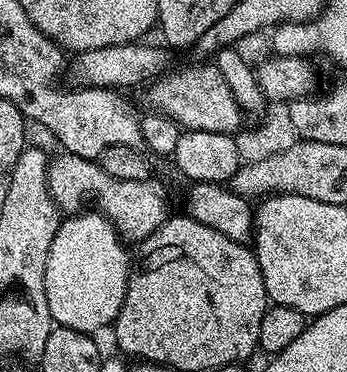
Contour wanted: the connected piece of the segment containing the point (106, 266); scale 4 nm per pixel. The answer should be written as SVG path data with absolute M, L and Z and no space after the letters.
M79 211L68 219L60 220L57 235L49 247L49 259L45 263L45 299L49 299L51 320L56 326L98 334L98 329L114 326L117 315L125 303L127 280L131 278L133 257L127 254L125 244L115 224L98 211Z

